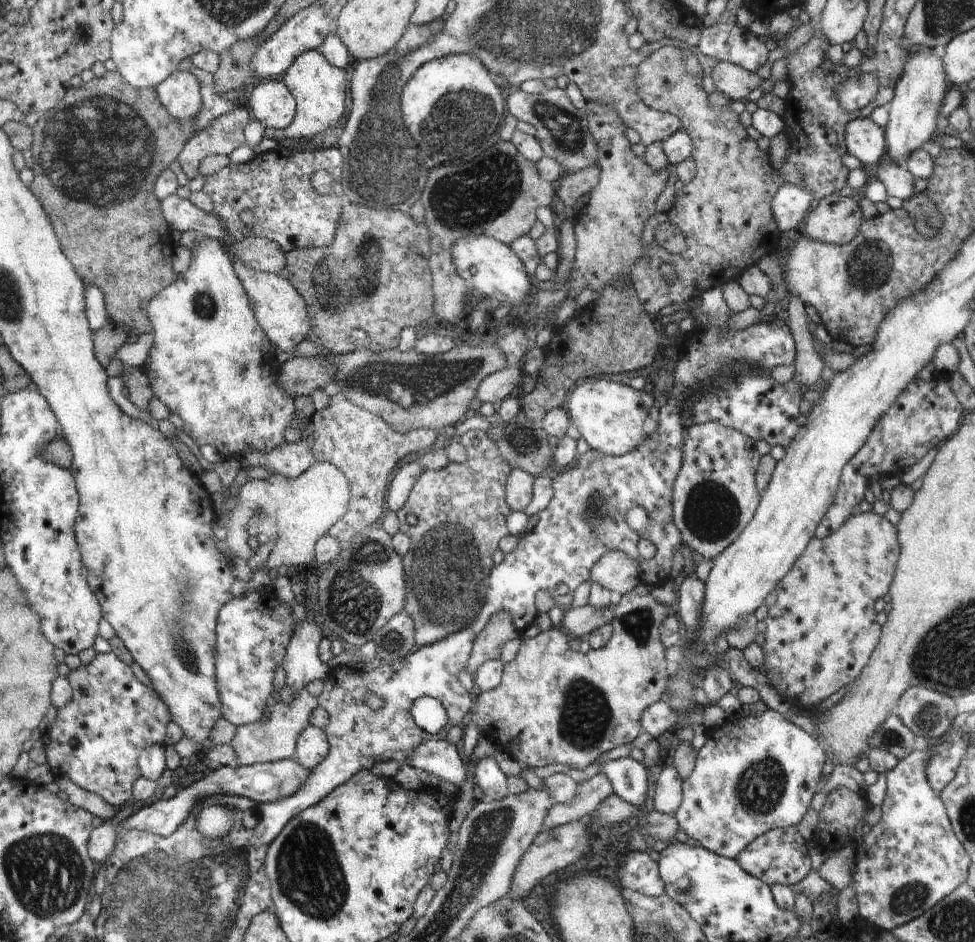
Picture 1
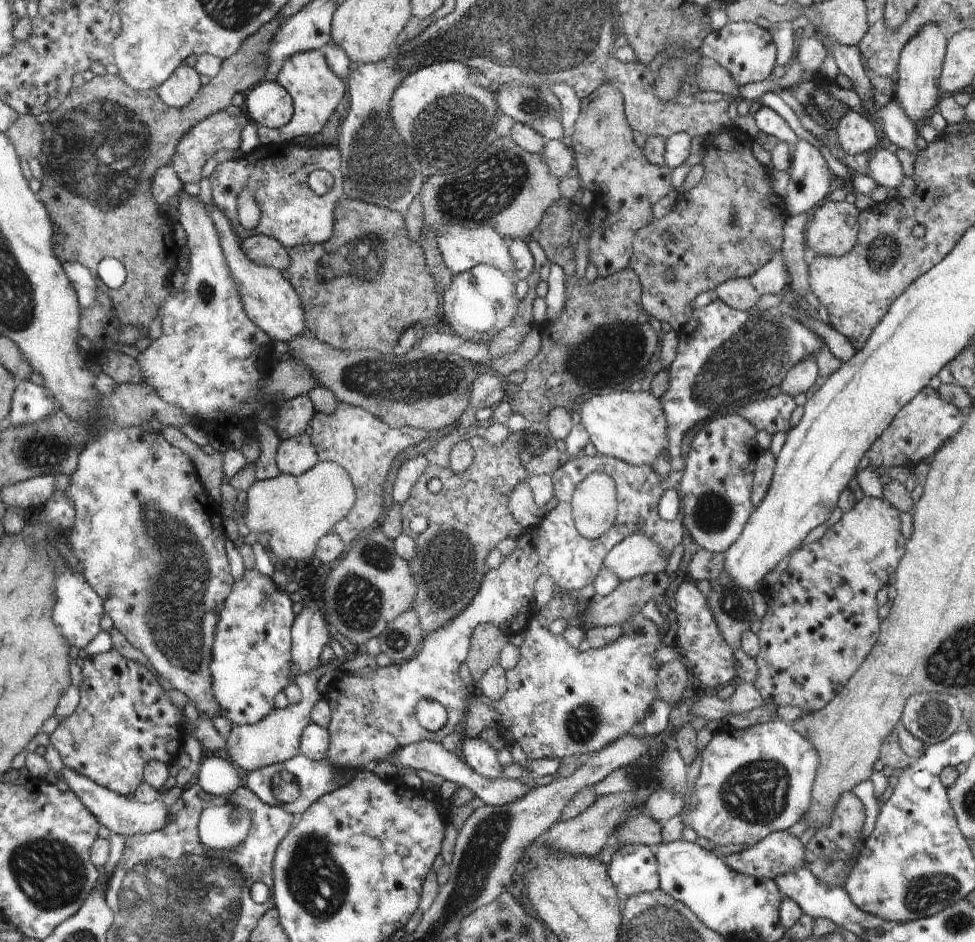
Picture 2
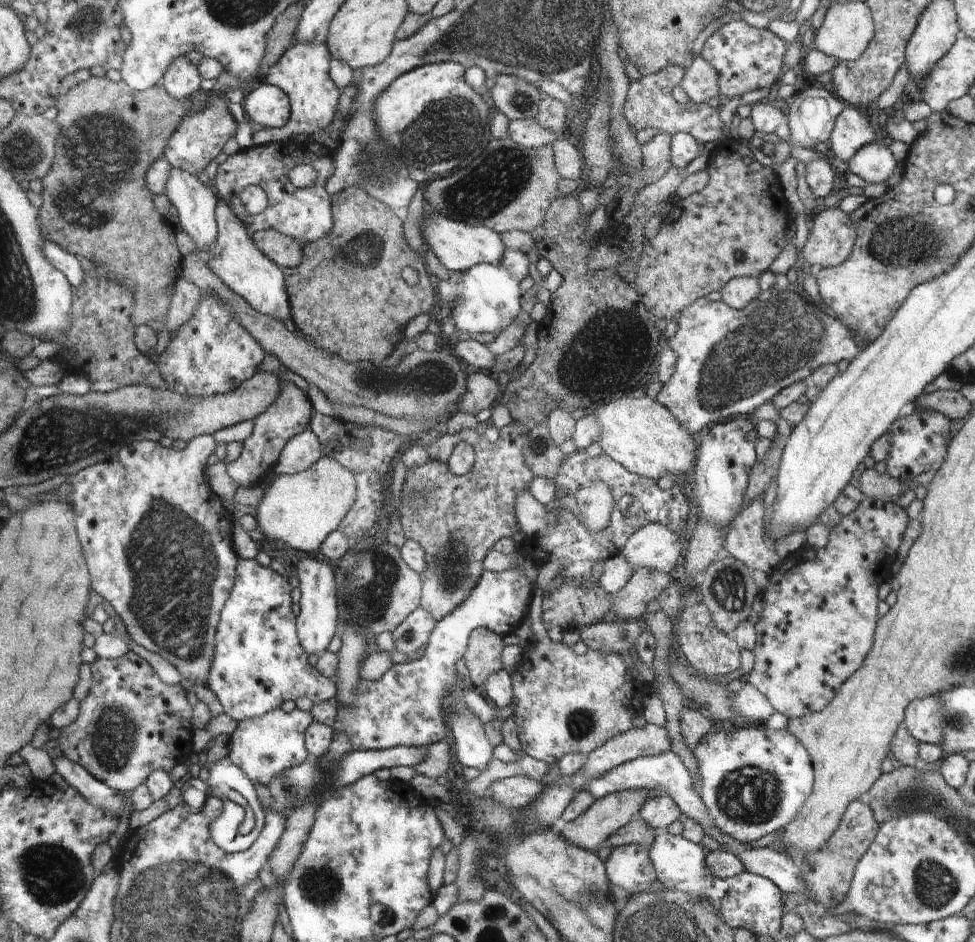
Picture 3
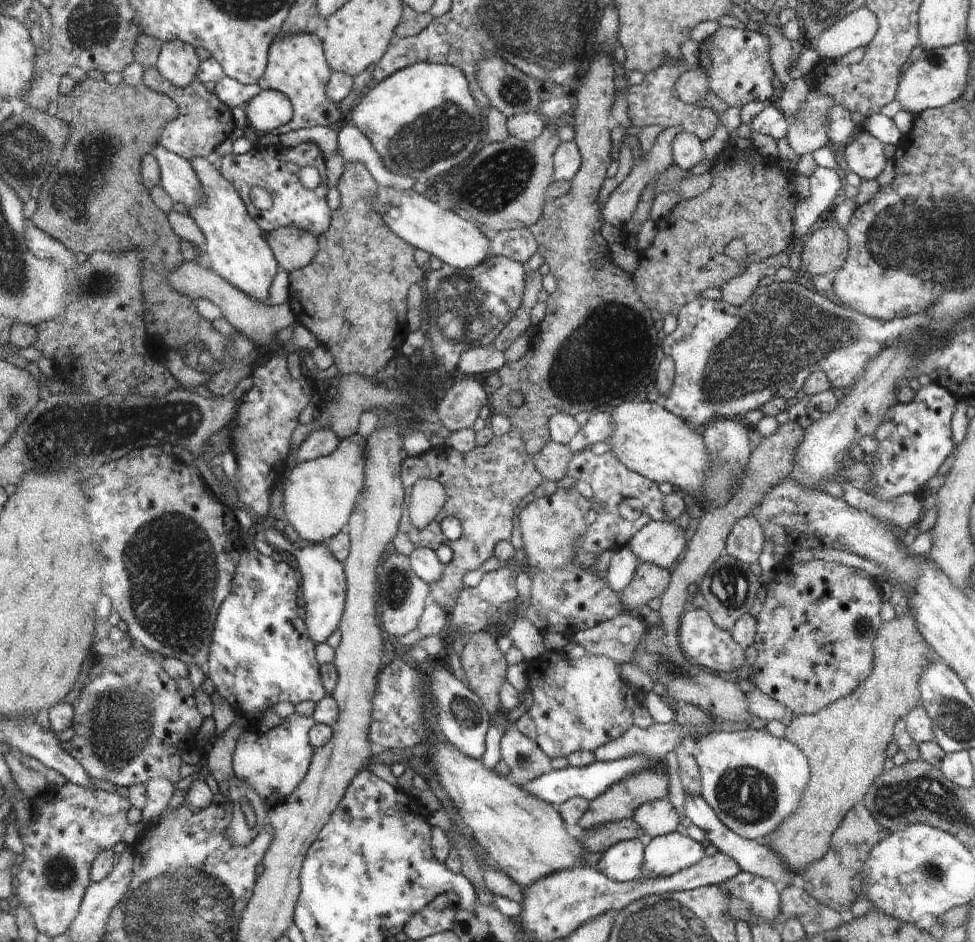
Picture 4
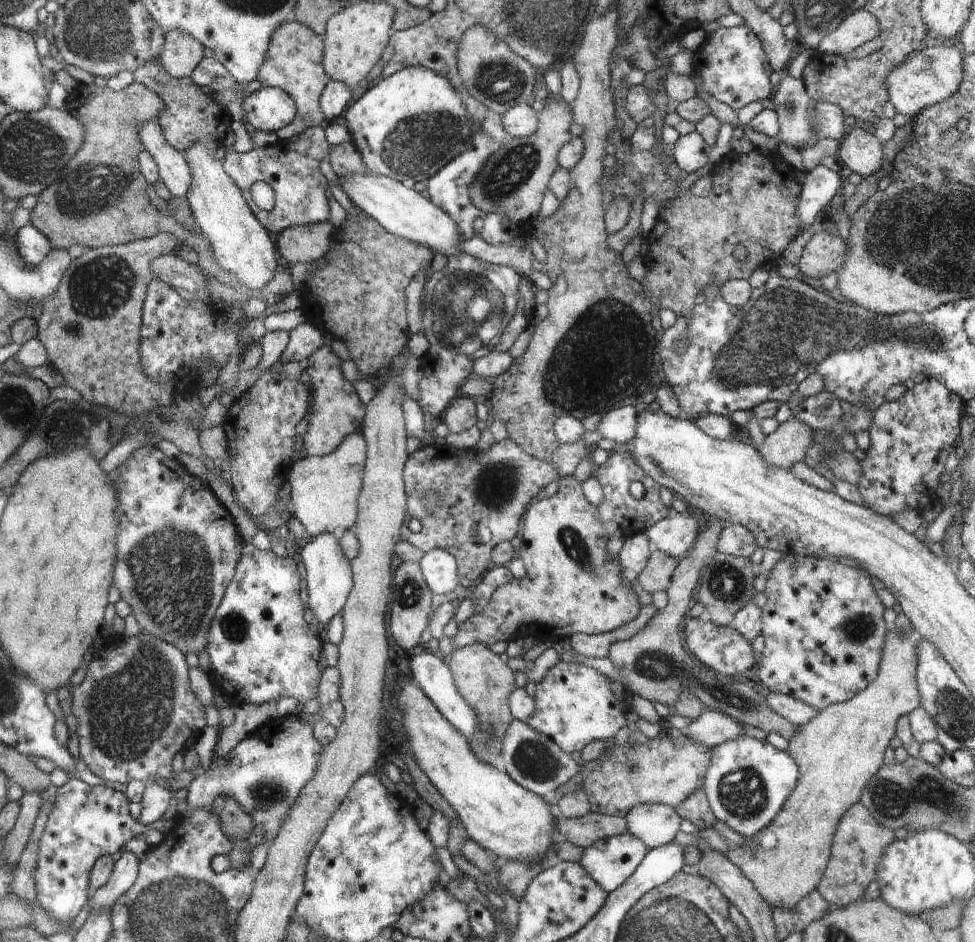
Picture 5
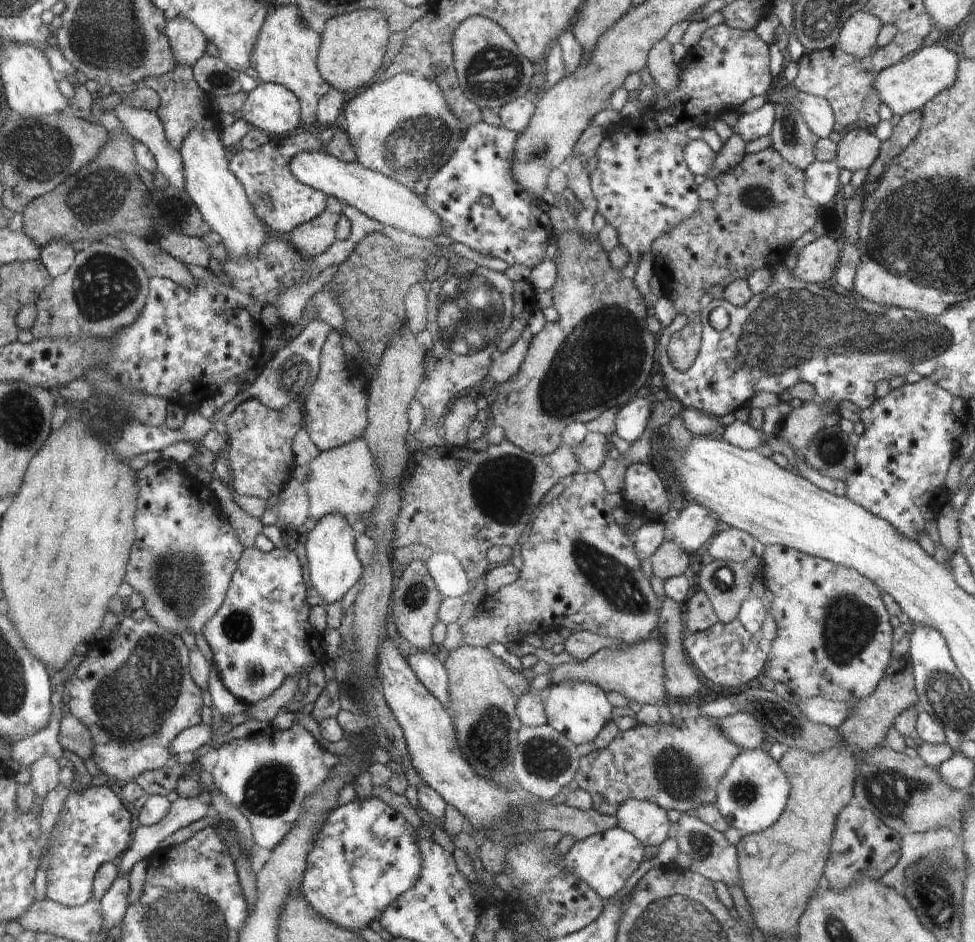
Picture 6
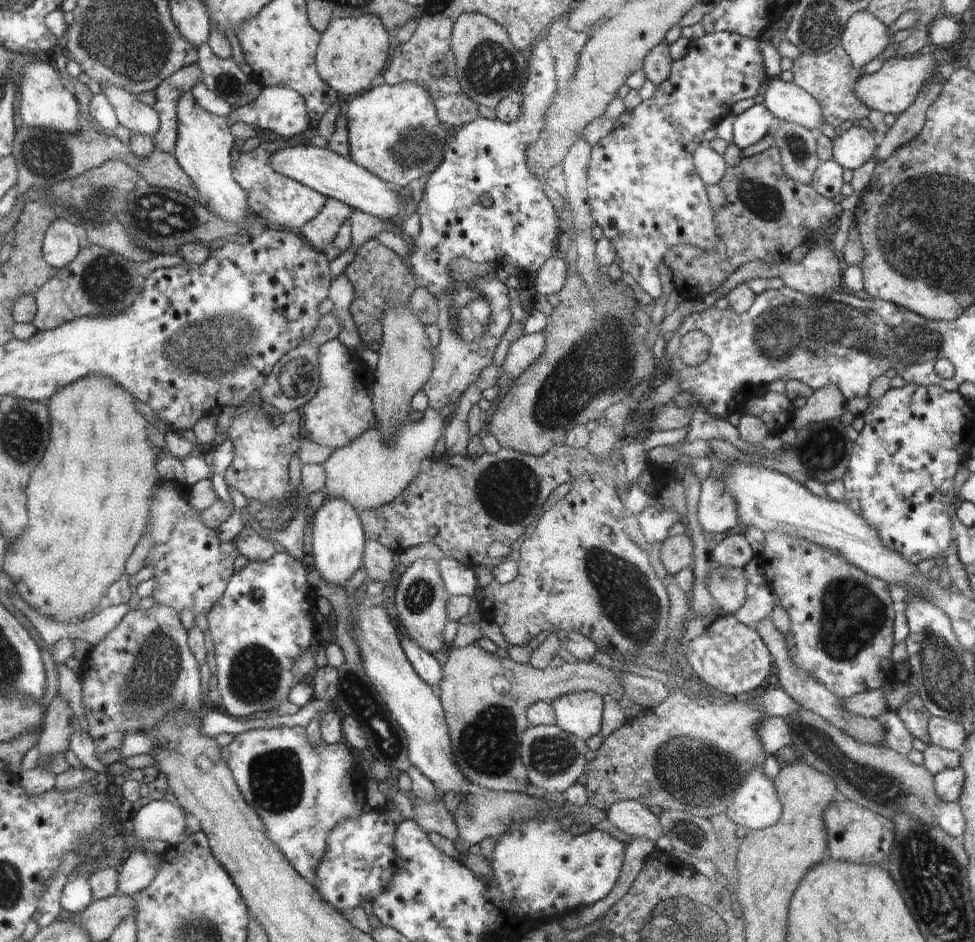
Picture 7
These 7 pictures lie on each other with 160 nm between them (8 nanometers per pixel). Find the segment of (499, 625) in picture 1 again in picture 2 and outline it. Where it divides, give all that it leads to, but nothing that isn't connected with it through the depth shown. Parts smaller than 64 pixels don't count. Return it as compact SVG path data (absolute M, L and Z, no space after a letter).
M492 623L481 624L473 631L473 634L469 640L470 650L466 657L466 664L468 664L473 680L477 683L480 679L484 678L485 672L489 670L492 664L499 664L499 654L502 652L502 647L507 644L506 636L498 628L494 628Z

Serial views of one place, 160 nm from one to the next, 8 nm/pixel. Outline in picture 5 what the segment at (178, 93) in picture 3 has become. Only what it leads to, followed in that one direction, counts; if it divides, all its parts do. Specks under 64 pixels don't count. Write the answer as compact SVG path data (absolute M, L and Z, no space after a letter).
M182 31L165 33L163 51L158 60L171 77L182 79L192 76L202 60L201 41Z

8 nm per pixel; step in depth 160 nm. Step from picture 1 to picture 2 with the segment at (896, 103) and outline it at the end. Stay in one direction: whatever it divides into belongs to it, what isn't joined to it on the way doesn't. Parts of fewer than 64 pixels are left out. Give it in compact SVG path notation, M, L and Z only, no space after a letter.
M930 24L922 36L914 35L914 40L910 39L910 48L902 52L902 68L898 68L898 78L894 88L893 101L898 101L906 114L913 120L914 124L920 116L928 112L928 108L934 108L938 102L938 92L940 92L940 66L945 60L946 36L945 32L938 24Z

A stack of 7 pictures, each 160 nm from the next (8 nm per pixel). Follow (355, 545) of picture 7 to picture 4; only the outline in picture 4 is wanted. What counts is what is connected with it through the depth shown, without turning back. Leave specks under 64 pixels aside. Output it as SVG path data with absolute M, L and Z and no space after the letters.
M326 543L300 548L293 555L302 573L302 594L306 600L304 619L308 626L309 637L314 643L324 643L340 628L341 617L344 615L345 600L348 598L348 582L344 564L333 556Z

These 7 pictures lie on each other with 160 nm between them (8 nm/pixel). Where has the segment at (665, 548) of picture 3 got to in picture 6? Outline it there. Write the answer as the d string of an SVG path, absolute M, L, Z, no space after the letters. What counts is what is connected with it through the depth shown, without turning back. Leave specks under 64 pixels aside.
M690 501L675 521L664 519L670 539L676 541L686 552L698 555L700 547L710 540L719 529L719 516L696 501Z

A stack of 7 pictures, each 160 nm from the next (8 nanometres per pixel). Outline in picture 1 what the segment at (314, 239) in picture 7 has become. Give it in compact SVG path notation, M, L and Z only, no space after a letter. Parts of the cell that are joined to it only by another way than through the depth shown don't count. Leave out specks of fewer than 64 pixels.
M246 237L246 240L228 245L225 249L248 267L265 273L278 274L288 262L280 245L266 237Z

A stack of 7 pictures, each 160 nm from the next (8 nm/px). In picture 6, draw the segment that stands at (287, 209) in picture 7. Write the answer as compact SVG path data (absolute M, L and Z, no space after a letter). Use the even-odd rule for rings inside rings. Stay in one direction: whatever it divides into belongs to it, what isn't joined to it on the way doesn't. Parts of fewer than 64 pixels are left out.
M300 130L294 135L285 137L271 137L268 143L249 150L243 149L230 160L230 168L238 172L238 180L246 184L245 191L250 192L249 200L254 200L254 208L258 208L258 216L266 220L274 235L287 237L294 228L316 219L326 208L326 195L310 185L302 184L293 175L290 161L299 152L326 151L318 140L318 134L312 134L306 130ZM263 195L270 199L270 206Z

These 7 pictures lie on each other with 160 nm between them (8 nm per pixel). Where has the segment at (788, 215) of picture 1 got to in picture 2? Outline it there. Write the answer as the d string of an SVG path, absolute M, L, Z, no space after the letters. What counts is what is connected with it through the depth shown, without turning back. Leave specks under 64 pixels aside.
M799 139L793 157L792 168L790 167L788 170L790 181L787 187L787 196L784 198L786 199L787 211L790 212L791 216L801 212L811 212L828 199L835 187L833 181L835 177L828 167L828 163L826 163L820 151L810 142Z

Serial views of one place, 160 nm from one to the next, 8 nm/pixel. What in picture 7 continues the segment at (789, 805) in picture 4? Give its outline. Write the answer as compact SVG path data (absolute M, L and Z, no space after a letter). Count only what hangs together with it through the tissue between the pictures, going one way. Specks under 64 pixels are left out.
M755 768L740 782L728 814L736 824L760 830L776 824L781 810L773 781L764 774L762 768Z

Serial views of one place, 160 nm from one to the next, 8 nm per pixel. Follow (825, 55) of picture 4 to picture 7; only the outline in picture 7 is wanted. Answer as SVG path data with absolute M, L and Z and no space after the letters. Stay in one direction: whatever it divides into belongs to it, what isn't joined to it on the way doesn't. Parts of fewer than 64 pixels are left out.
M858 11L850 16L840 42L851 63L859 70L884 52L888 44L890 36L886 24L868 11Z

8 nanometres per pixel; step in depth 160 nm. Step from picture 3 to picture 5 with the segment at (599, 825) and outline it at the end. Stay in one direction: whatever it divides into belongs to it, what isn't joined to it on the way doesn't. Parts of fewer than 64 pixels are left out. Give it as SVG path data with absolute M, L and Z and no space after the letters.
M637 729L630 733L625 744L606 747L603 754L606 759L602 762L586 761L580 765L581 771L577 779L581 783L582 790L587 793L591 804L590 811L611 817L625 817L635 804L640 803L662 803L675 809L698 788L702 788L706 771L712 763L710 749L705 744L694 742L684 736L680 736L678 743L674 744L670 733L665 730L651 739Z

